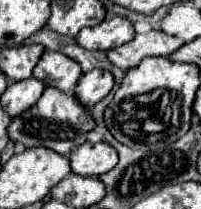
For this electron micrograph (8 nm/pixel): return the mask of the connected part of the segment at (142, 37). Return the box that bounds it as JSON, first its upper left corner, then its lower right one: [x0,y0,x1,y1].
[107,30,183,70]

